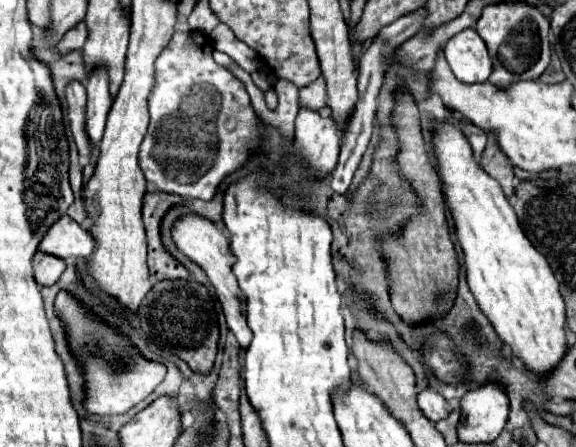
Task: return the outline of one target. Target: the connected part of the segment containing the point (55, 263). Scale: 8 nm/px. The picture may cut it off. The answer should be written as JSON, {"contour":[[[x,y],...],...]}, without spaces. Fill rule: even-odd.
{"contour":[[[38,252],[34,256],[34,280],[40,286],[56,284],[64,270],[66,270],[66,264],[60,258],[56,258],[56,256],[42,254],[42,252]]]}

